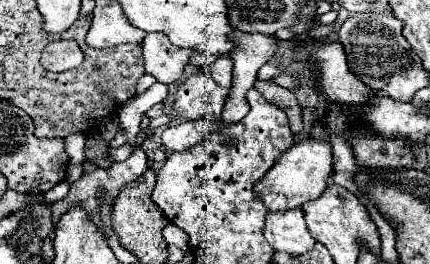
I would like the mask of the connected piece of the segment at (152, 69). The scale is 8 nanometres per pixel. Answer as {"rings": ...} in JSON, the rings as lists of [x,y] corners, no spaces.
{"rings":[[[150,33],[144,39],[142,49],[146,73],[164,85],[170,85],[182,77],[184,67],[192,55],[190,49],[176,49],[164,33]]]}

